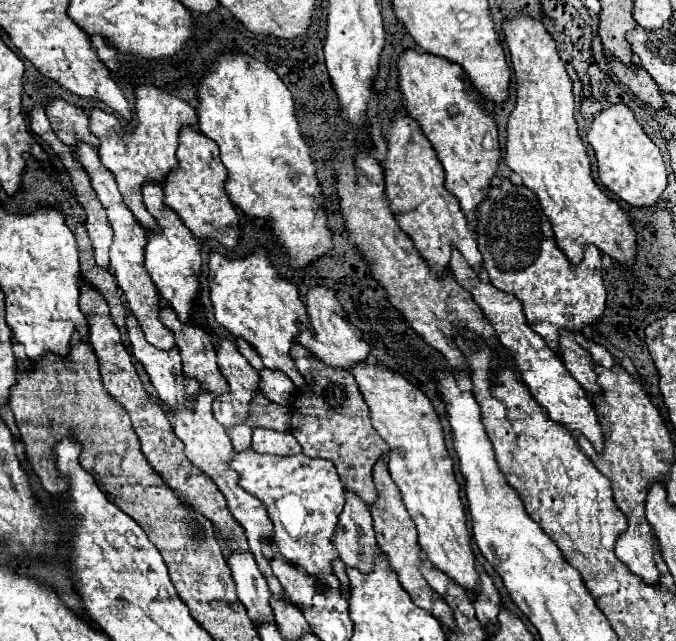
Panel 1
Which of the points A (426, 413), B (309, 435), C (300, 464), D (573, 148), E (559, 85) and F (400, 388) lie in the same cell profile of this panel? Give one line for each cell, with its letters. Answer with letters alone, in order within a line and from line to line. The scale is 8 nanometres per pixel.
A F
B
C
D E

